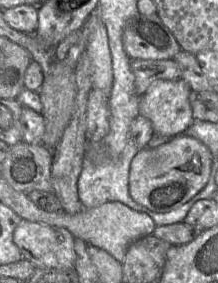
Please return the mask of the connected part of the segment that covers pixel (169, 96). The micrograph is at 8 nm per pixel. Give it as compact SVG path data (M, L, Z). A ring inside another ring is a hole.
M183 79L157 80L141 96L139 114L147 118L156 134L182 135L194 122L189 102L191 89Z

